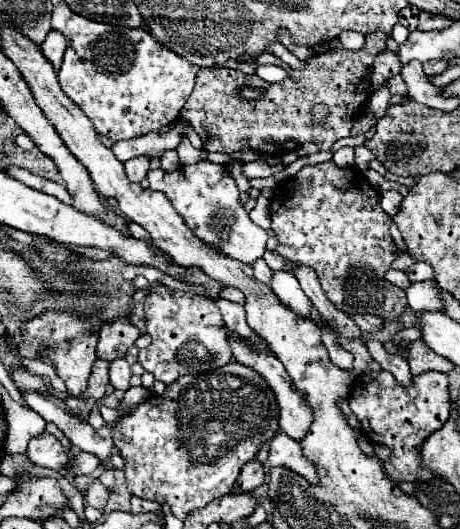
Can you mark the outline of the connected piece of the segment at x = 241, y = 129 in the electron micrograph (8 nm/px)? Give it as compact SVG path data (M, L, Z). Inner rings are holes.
M371 32L365 36L365 46L361 50L329 50L323 54L313 54L305 62L305 68L301 70L301 76L287 76L285 80L277 84L263 82L257 74L245 74L241 70L221 68L201 68L197 74L195 88L181 110L181 118L185 118L195 132L203 140L203 150L207 152L237 152L243 146L263 154L263 156L281 156L289 150L299 148L305 142L315 142L321 150L331 150L331 146L349 136L351 124L361 114L363 106L367 110L369 98L371 98L371 74L373 74L373 60L377 54L385 52L385 42L391 36L385 32ZM315 104L325 104L329 114L323 122L313 122L311 110Z

